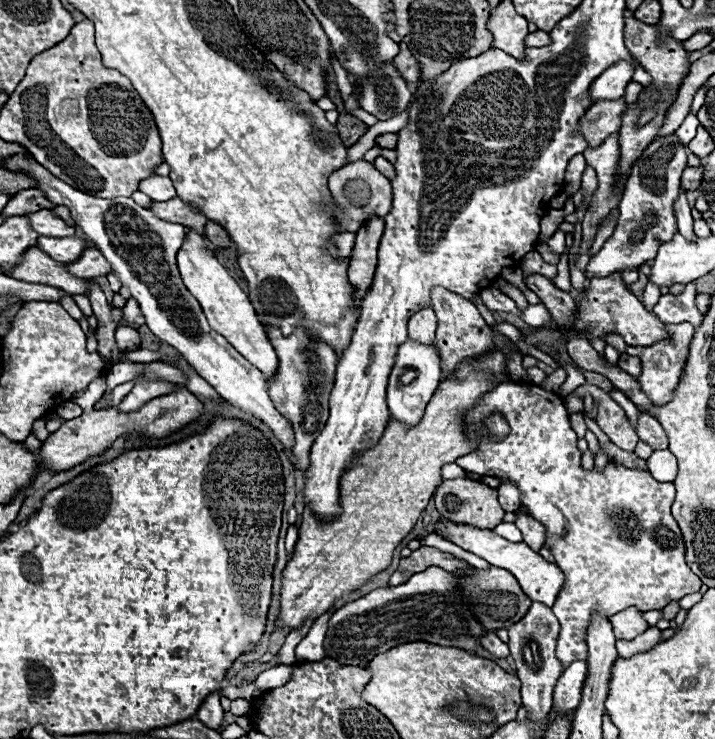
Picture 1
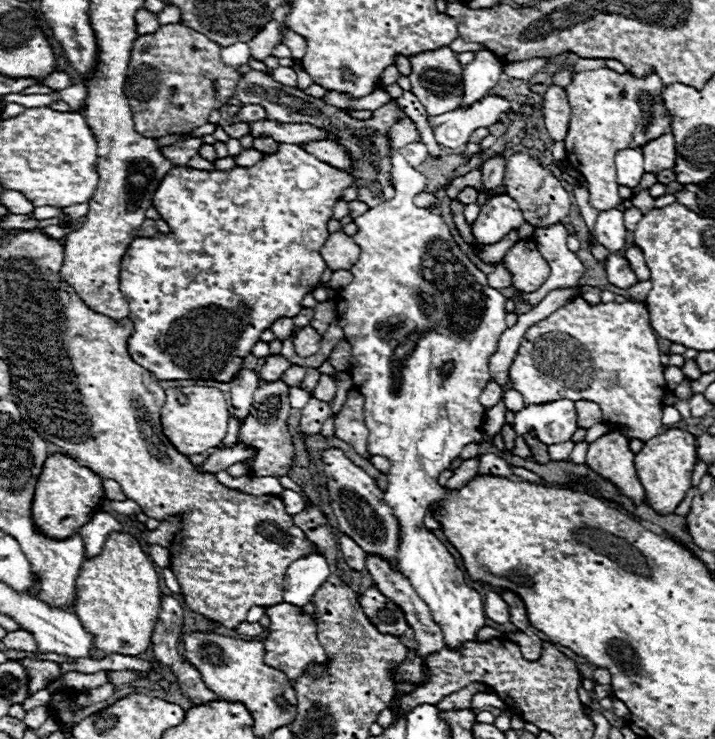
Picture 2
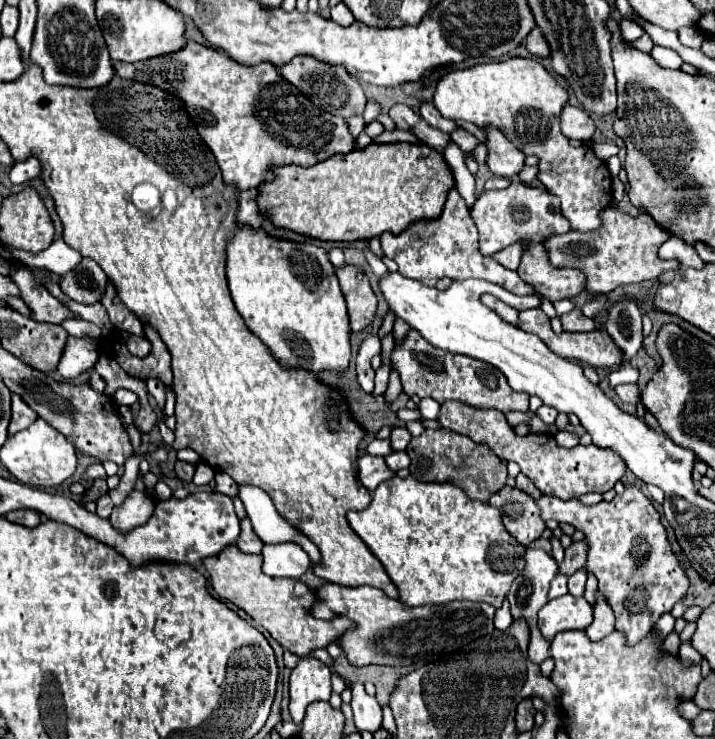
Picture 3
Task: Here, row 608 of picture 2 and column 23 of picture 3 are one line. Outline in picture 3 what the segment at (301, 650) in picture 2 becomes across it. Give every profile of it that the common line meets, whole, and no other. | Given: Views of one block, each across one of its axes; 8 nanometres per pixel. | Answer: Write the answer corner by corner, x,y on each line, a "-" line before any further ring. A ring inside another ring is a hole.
26,266
14,268
12,280
16,280
16,286
20,288
20,296
26,302
26,306
32,310
32,318
36,322
62,324
64,320
76,316
64,302
54,298
42,284
36,284
32,280
32,272

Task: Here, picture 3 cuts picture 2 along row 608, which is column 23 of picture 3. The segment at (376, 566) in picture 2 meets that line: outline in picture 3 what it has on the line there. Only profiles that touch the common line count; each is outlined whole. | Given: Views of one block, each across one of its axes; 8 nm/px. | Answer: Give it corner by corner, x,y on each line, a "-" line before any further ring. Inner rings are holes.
12,396
12,420
8,426
8,436
14,436
16,432
28,428
36,418
36,412
30,410
30,406
20,400
20,396

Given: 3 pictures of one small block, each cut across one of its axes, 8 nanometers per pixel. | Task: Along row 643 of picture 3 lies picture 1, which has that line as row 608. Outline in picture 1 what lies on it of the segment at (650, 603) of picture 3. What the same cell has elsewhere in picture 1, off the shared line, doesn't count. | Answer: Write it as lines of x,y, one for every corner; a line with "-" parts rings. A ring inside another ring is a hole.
630,606
614,616
610,616
610,622
614,626
614,634
620,640
634,640
642,632
646,632
650,626
642,618
642,612
636,606

